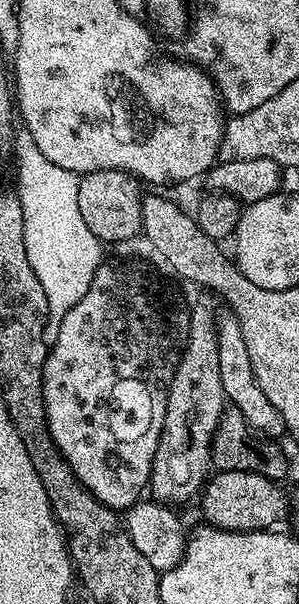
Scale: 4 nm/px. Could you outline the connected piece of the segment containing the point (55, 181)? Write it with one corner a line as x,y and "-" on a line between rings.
30,132
21,133
16,145
16,192
24,215
24,247
28,251
28,263
32,263
36,279
40,279
40,287
44,287
44,295
48,295
50,319
46,322
46,336
53,339
58,335
64,315
84,299
99,265
103,264
104,245
88,231
88,223
84,223
84,215
80,215
79,174
56,167
56,163
40,151

